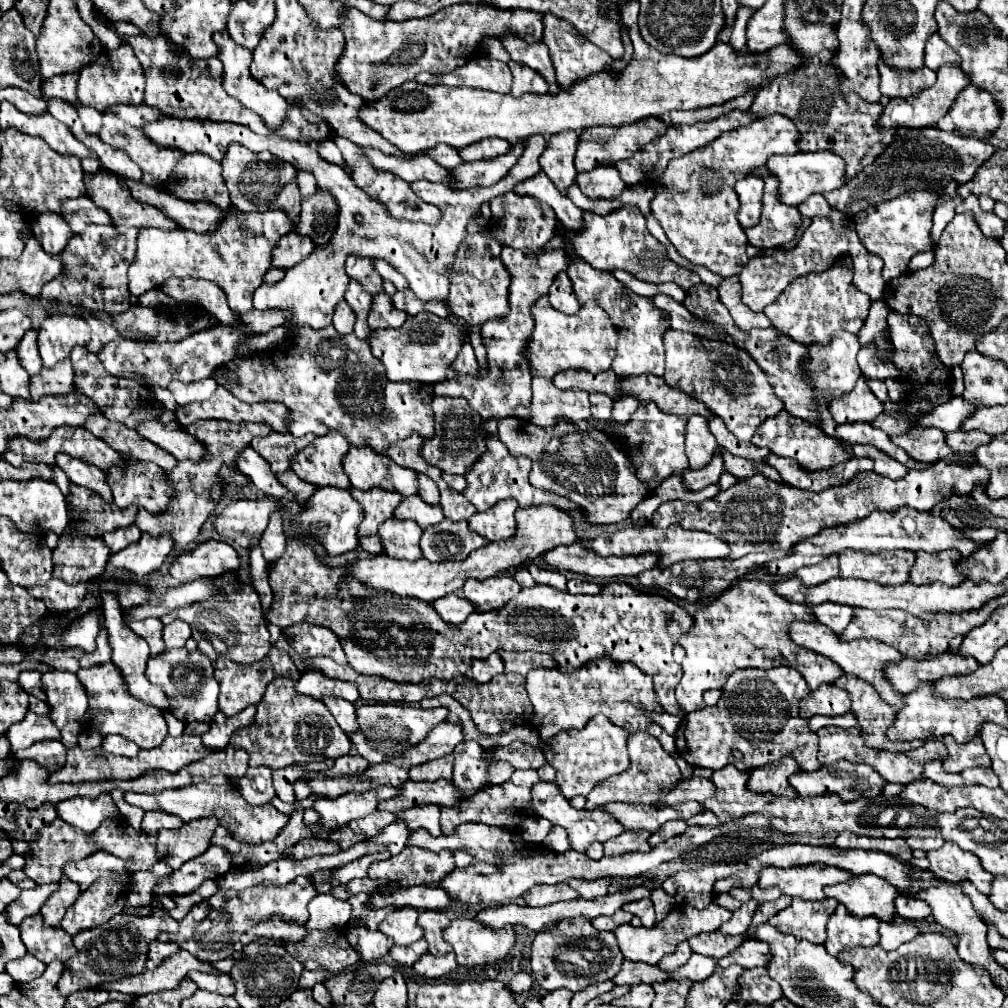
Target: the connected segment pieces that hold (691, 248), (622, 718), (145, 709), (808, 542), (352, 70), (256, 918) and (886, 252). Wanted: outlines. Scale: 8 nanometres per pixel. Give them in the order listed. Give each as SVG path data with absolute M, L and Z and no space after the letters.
M766 116L748 126L724 132L708 146L672 160L656 182L658 194L652 200L652 214L662 224L678 254L722 278L740 274L748 262L748 238L736 220L738 198L734 184L756 166L766 164L772 154L796 154L798 140L800 132L788 116Z
M596 658L596 670L582 668L572 674L560 674L560 670L556 670L556 668L536 668L526 676L526 692L528 692L530 702L534 706L534 716L532 716L530 724L532 724L532 728L538 730L542 740L552 738L560 730L584 728L592 716L602 712L616 726L620 726L628 732L640 732L640 730L652 732L652 736L658 738L658 742L662 742L662 747L670 755L674 755L678 751L676 738L666 734L654 720L650 720L650 716L646 716L646 712L664 712L664 710L660 710L660 702L656 702L656 694L652 690L652 678L648 678L648 674L644 674L634 662L616 662L612 658Z
M112 662L100 664L100 666L92 666L88 670L80 670L76 674L80 678L80 682L84 684L86 692L88 692L88 700L90 700L90 708L88 708L88 726L100 730L104 736L108 734L120 734L126 740L136 742L140 748L156 748L160 746L160 742L164 742L164 738L168 736L168 726L164 722L164 716L160 710L156 710L154 706L146 706L144 702L132 698L128 694L128 688L124 686L124 678L120 678L120 670L116 670L116 666L112 666Z
M900 508L896 512L872 512L864 520L856 520L848 526L836 526L836 528L826 528L820 534L812 538L804 538L800 544L792 548L792 554L774 560L770 566L772 574L790 574L796 572L800 566L812 566L818 564L822 558L830 554L838 554L846 548L850 550L862 550L862 552L884 552L884 550L910 550L910 552L942 552L942 550L958 550L964 558L972 552L976 552L982 544L972 542L962 530L956 530L950 526L946 520L932 516L930 512L918 512L912 508Z
M456 4L428 18L408 22L376 22L356 8L348 8L342 18L340 30L346 36L346 48L336 68L344 86L360 94L366 102L382 98L388 90L412 80L418 72L452 72L470 58L480 56L480 44L486 38L502 38L504 32L512 32L524 42L536 44L544 32L542 14L532 10L496 10L484 4Z
M298 876L290 884L284 886L252 886L240 896L210 896L198 904L192 906L192 910L180 920L180 930L176 934L160 934L158 940L176 942L182 950L188 950L192 956L204 960L204 962L218 962L234 954L234 944L240 940L240 936L256 926L262 920L272 918L272 914L280 912L284 920L306 924L308 920L308 902L316 896L310 878Z
M908 190L902 196L868 206L864 212L860 212L854 218L856 220L854 226L864 248L868 252L878 254L884 260L882 276L886 282L906 274L908 262L912 260L914 254L934 250L930 230L932 230L932 212L934 212L936 200L938 200L938 194L934 190Z

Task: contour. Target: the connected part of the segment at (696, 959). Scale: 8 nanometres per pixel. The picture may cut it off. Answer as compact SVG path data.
M692 954L690 960L680 966L680 970L674 970L672 974L668 974L670 978L674 980L680 980L680 978L690 978L692 982L698 982L698 980L704 980L712 974L716 966L716 960L714 958L708 958L708 956L700 956L700 954Z

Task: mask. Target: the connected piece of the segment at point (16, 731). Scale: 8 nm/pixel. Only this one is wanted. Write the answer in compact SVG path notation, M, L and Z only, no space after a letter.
M28 712L22 722L10 726L6 738L10 740L12 752L16 752L40 740L60 740L60 732L56 730L56 726L52 726L52 718Z

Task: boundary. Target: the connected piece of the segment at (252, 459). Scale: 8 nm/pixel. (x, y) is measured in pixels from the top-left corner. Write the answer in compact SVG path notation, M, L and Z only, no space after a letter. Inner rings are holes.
M254 448L244 450L236 462L240 466L240 472L244 472L250 478L250 482L256 488L260 488L264 494L274 496L274 498L282 498L288 502L296 502L296 496L276 480L268 462L258 452L254 452Z

